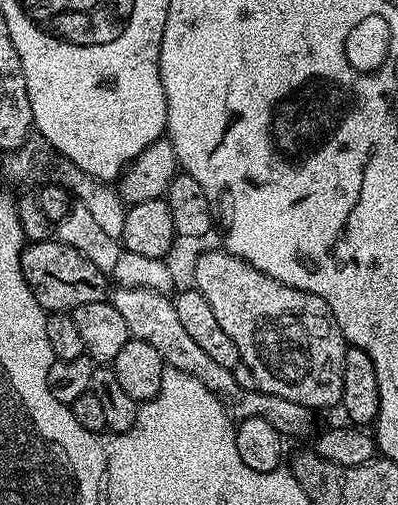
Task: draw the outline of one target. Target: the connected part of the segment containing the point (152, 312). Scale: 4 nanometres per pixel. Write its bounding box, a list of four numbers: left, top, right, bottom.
[109,286,317,439]

